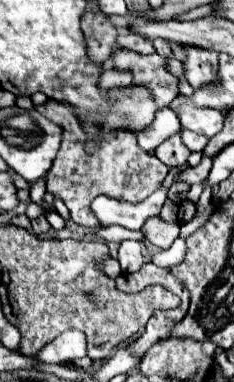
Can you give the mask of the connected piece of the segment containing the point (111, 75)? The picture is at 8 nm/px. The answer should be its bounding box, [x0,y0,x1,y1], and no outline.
[99,69,133,90]

